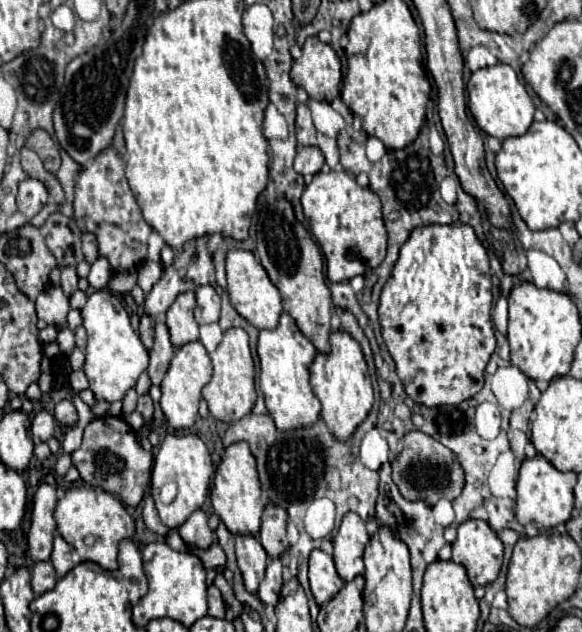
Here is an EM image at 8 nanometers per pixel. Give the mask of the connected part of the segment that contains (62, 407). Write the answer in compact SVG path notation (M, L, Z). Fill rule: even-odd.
M62 400L62 402L56 404L54 418L58 420L58 424L62 428L72 428L78 422L78 412L76 412L76 408L74 408L74 404L70 400Z

